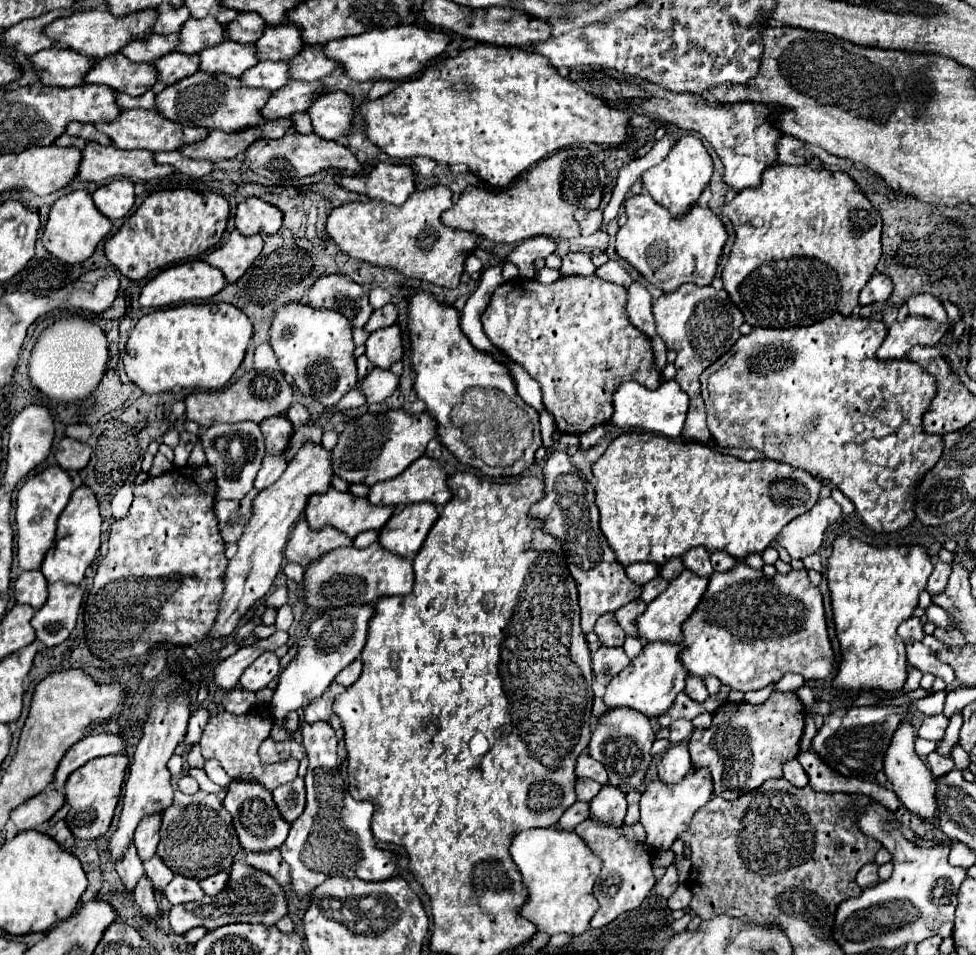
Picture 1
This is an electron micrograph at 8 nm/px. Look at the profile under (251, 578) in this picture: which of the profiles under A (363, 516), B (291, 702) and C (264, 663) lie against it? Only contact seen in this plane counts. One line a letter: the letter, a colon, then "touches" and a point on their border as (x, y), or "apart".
A: touches (310, 496)
B: apart
C: apart

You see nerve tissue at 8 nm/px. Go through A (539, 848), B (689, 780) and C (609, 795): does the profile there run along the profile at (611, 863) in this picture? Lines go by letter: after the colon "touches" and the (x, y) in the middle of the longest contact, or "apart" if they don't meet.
A: touches (596, 877)
B: touches (645, 837)
C: touches (605, 824)

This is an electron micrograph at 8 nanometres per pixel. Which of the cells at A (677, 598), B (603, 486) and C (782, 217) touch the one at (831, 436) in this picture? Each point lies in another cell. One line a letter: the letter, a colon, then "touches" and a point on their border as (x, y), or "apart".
A: apart
B: touches (793, 466)
C: touches (806, 325)

